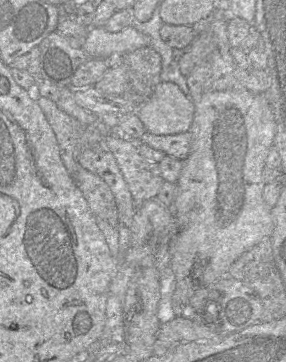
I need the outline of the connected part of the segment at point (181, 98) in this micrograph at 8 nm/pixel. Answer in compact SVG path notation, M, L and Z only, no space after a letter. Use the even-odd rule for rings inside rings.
M160 82L137 112L146 131L155 135L188 132L194 113L195 103L172 82Z

